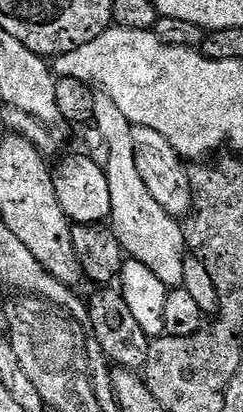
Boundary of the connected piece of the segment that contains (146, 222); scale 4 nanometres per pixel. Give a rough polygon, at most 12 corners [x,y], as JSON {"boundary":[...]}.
{"boundary":[[95,98],[109,228],[124,254],[161,283],[183,283],[182,224],[137,171],[133,126],[113,99]]}

